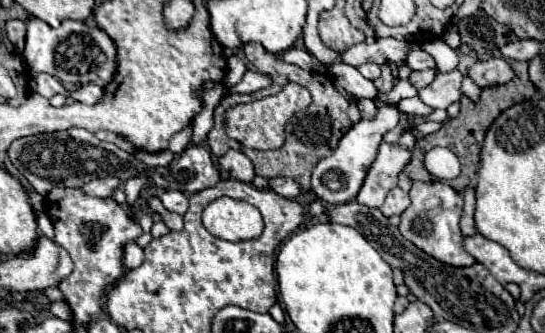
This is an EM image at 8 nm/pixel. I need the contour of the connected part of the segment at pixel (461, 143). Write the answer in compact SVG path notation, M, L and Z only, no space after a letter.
M483 89L483 91L481 91L481 99L479 99L477 105L471 103L467 97L463 97L463 99L461 99L461 111L459 111L459 115L457 115L455 119L447 119L447 121L441 125L441 129L439 129L437 133L431 133L431 135L427 135L425 139L417 141L417 145L415 145L415 149L413 149L413 157L411 157L411 161L405 165L403 173L405 173L407 177L411 177L411 179L431 181L433 175L431 175L431 173L425 169L425 165L423 165L425 153L427 153L429 149L433 149L433 147L449 147L449 151L453 151L453 153L457 155L459 163L461 163L461 175L459 175L457 179L451 179L449 185L461 193L465 187L469 187L469 185L475 183L477 169L479 169L479 153L481 153L481 147L483 147L483 141L485 141L485 131L487 131L489 125L495 121L495 119L489 119L489 117L499 117L499 113L501 113L501 109L499 109L499 105L497 105L495 91L493 91L493 89Z

